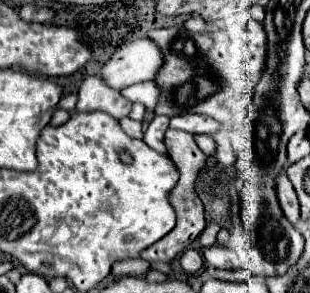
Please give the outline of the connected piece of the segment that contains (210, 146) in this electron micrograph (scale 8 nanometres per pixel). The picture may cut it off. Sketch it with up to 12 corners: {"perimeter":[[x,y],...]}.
{"perimeter":[[197,135],[199,149],[215,155],[217,143],[211,135]]}

